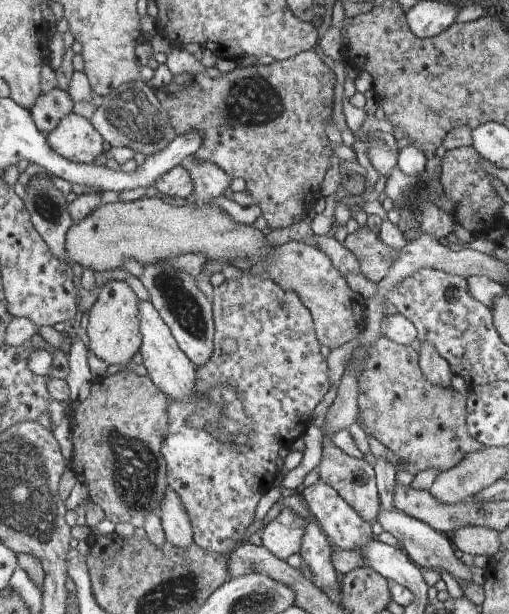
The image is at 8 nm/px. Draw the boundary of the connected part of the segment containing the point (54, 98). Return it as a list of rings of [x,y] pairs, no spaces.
[[[57,87],[48,94],[43,93],[30,108],[30,113],[39,130],[47,134],[62,119],[64,113],[71,112],[73,104],[70,94]]]

